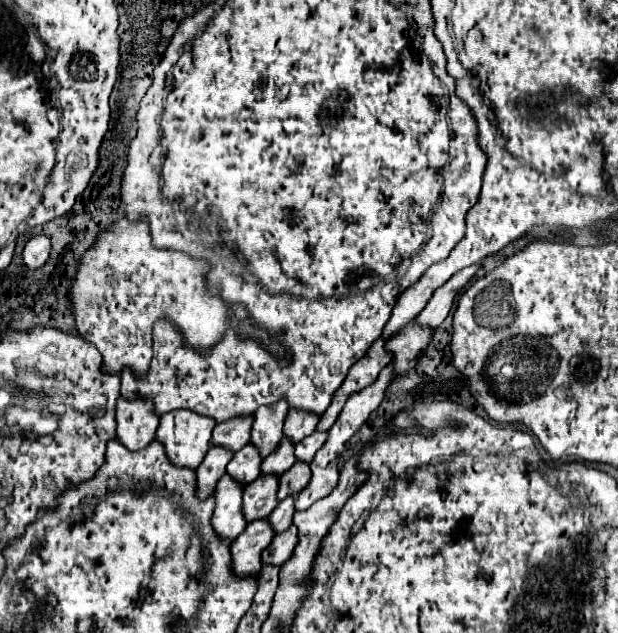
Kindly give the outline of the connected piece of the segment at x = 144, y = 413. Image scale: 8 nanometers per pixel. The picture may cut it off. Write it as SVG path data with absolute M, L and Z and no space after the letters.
M136 398L136 400L118 400L118 410L116 410L116 420L118 420L118 442L122 442L124 448L136 452L146 448L158 428L158 418L154 414L154 408L146 398Z

